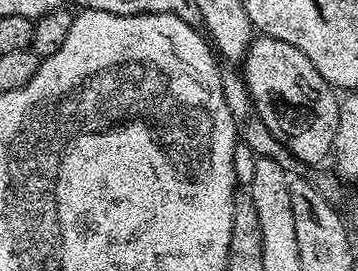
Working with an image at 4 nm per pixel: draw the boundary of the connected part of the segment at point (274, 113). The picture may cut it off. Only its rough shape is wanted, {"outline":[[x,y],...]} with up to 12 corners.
{"outline":[[257,34],[242,74],[300,164],[333,154],[341,100],[306,53]]}

